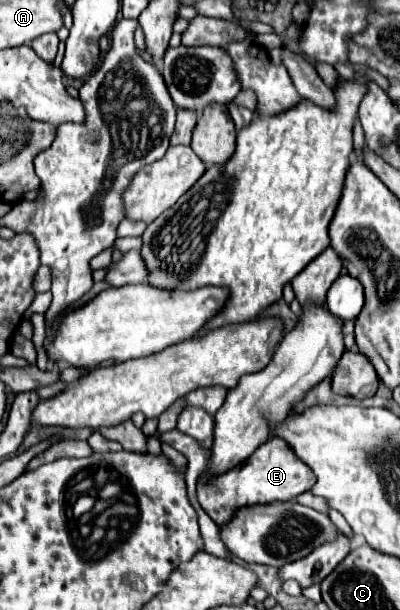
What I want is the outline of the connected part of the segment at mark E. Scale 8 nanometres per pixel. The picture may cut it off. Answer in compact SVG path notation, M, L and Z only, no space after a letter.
M268 440L256 452L242 462L240 466L228 470L226 474L216 476L210 484L198 482L198 502L206 510L206 514L218 524L224 526L232 520L238 508L252 504L270 504L270 502L288 502L298 494L306 492L316 482L314 474L304 468L304 464L288 450L282 440Z

